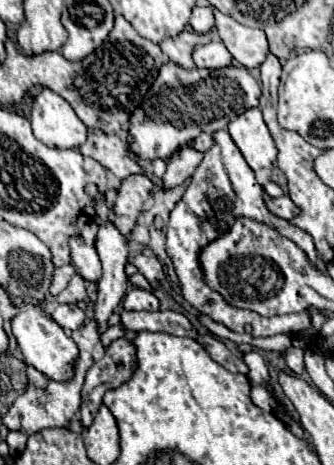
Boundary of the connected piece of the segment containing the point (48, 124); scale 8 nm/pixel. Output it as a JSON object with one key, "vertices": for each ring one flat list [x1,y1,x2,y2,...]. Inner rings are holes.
{"vertices":[[43,88,31,104,33,134,47,146,79,148,87,138,87,126,79,120,69,102,49,88]]}

